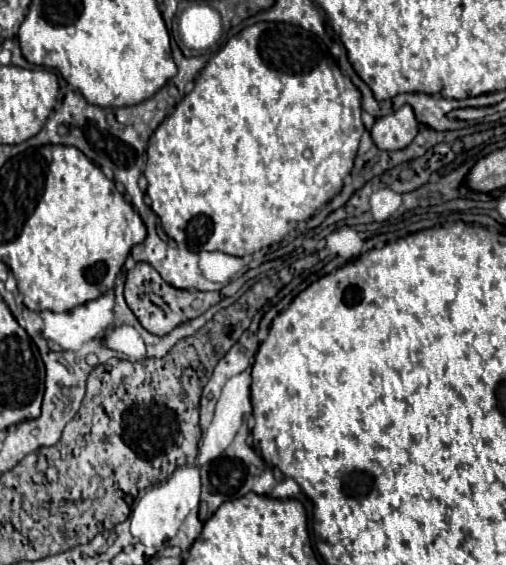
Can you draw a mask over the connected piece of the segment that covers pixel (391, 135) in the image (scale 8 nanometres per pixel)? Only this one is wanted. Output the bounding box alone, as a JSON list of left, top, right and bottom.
[370,105,418,151]

